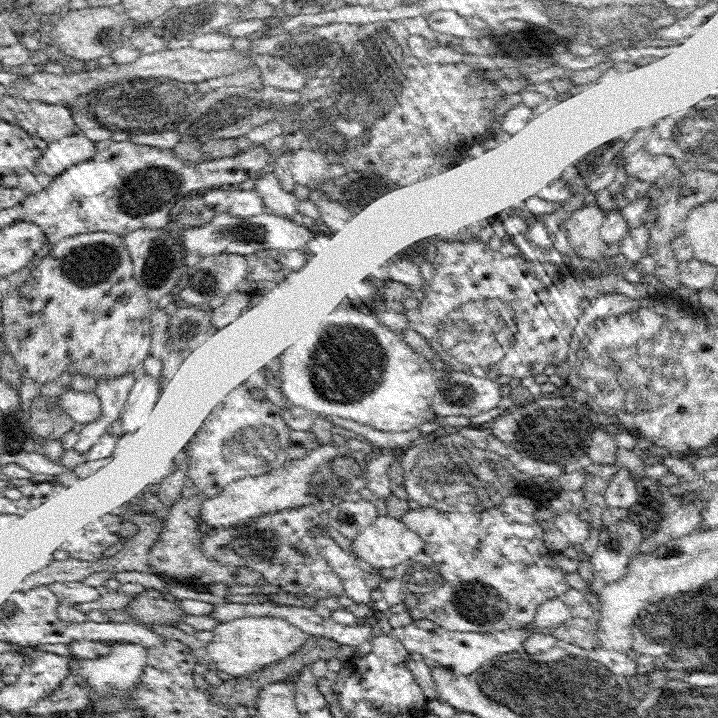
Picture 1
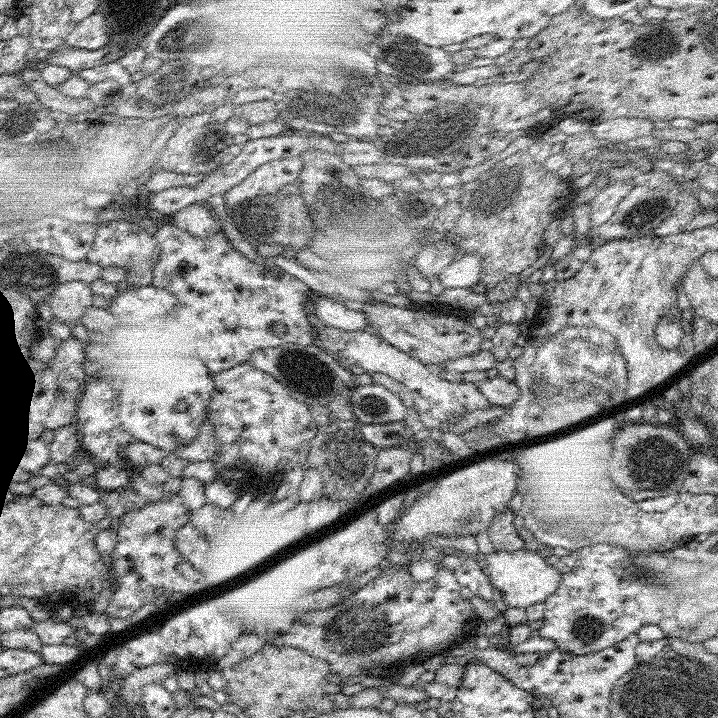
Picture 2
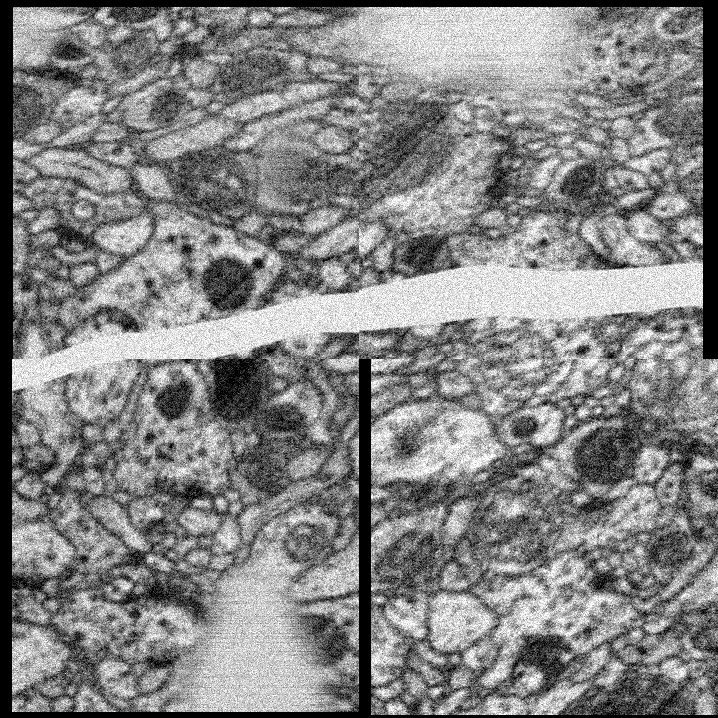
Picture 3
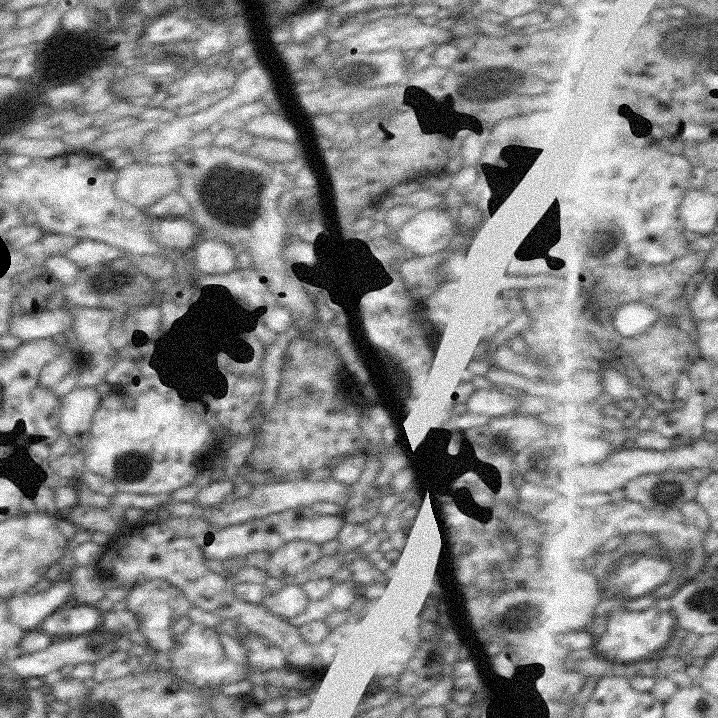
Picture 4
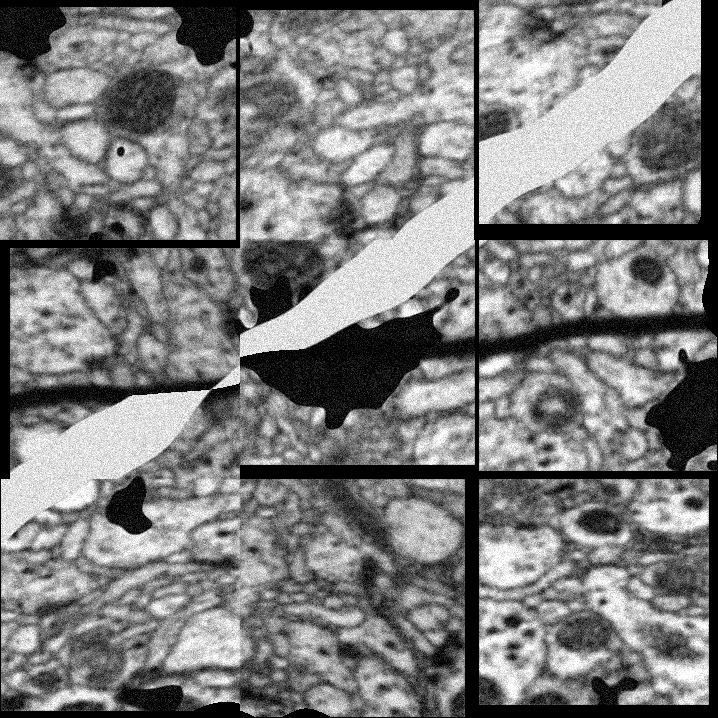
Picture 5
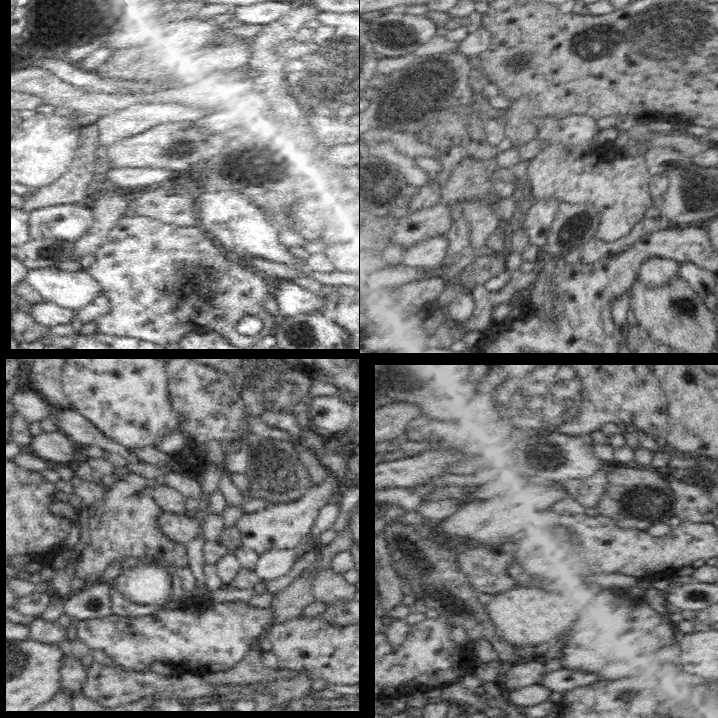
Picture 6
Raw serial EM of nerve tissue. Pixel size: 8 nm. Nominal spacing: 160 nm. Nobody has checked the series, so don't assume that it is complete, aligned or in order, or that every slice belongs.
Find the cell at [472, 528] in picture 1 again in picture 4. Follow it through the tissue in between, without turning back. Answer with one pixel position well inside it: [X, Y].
[632, 638]

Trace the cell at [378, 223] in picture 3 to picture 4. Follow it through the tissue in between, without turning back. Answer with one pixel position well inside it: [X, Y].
[428, 233]

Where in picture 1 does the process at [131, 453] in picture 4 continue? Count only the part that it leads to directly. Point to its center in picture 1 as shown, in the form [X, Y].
[10, 250]

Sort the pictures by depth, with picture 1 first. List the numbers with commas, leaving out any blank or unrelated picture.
1, 3, 2, 6, 5, 4

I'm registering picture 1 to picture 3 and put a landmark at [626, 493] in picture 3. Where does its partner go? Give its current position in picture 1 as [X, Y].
[574, 474]

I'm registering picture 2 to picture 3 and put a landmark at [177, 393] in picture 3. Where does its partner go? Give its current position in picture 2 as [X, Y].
[251, 388]

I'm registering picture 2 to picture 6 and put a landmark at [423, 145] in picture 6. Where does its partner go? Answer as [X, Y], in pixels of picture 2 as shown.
[454, 172]

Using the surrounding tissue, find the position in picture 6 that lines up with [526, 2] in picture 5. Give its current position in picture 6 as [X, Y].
[607, 115]

